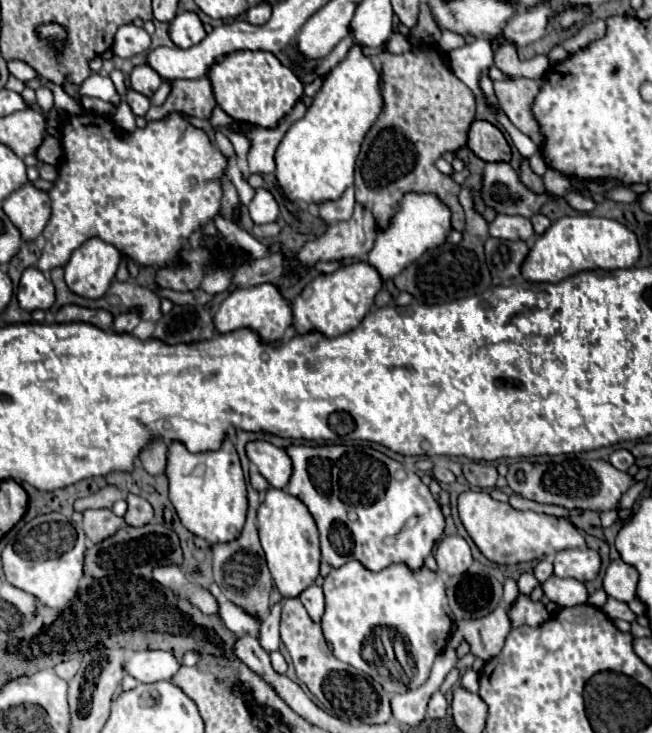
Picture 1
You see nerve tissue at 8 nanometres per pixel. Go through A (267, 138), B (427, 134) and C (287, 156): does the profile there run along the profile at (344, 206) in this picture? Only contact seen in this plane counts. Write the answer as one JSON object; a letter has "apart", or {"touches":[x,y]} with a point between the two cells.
{"A":"apart","B":{"touches":[354,194]},"C":{"touches":[335,198]}}

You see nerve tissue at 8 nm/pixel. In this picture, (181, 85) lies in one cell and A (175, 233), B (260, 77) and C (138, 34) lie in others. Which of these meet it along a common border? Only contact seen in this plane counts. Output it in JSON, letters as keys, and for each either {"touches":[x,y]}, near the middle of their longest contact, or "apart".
{"A":{"touches":[168,114]},"B":{"touches":[212,90]},"C":"apart"}

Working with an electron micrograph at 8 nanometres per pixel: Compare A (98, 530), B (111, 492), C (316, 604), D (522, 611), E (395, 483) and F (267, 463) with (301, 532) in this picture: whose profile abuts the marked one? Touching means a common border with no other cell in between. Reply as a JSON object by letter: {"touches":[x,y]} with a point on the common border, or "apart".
{"A":"apart","B":"apart","C":{"touches":[304,588]},"D":"apart","E":{"touches":[311,516]},"F":{"touches":[277,487]}}

